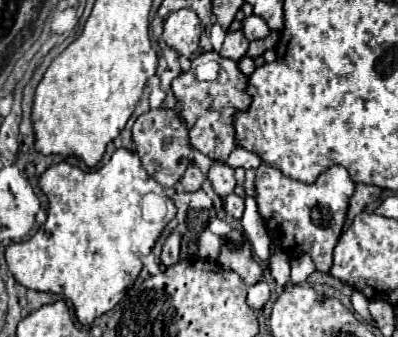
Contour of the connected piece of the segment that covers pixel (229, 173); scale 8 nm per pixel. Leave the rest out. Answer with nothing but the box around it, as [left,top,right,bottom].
[208,162,236,198]

